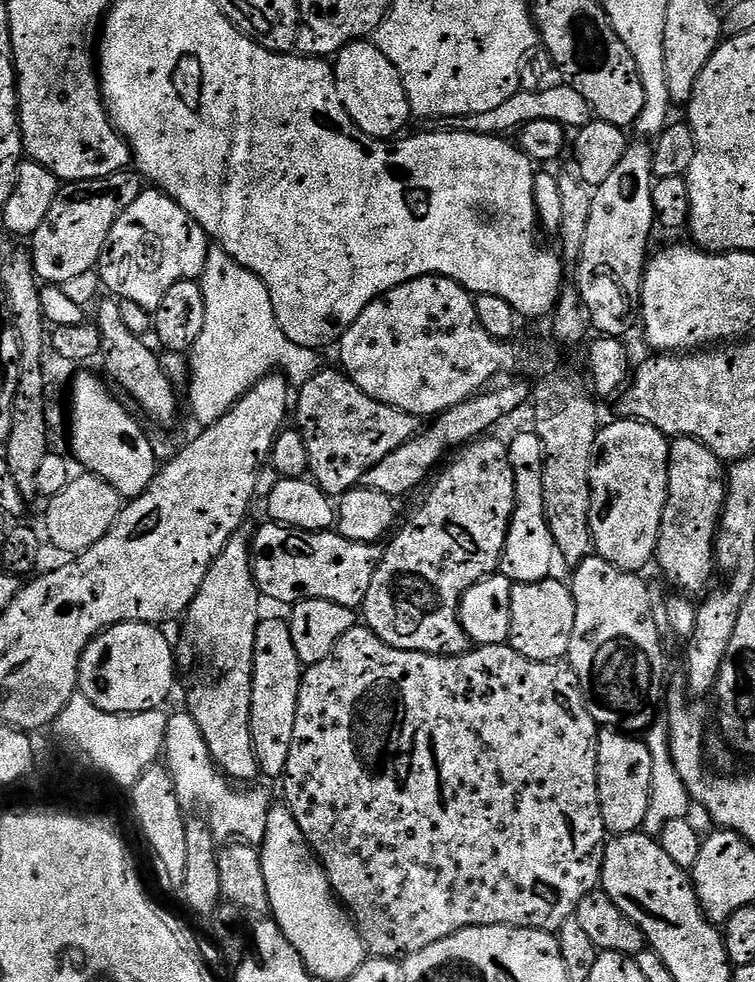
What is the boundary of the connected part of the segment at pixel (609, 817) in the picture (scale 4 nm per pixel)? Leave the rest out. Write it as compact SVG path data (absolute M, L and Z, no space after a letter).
M601 727L598 746L598 798L602 806L605 833L625 836L641 831L646 810L650 810L651 793L652 759L647 743L623 730Z

